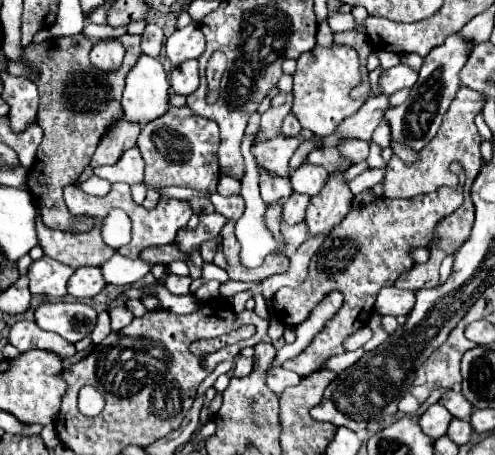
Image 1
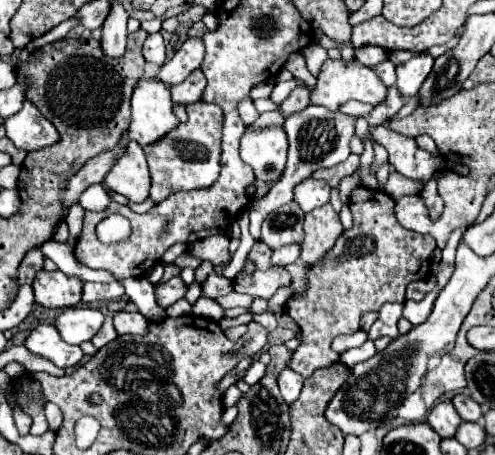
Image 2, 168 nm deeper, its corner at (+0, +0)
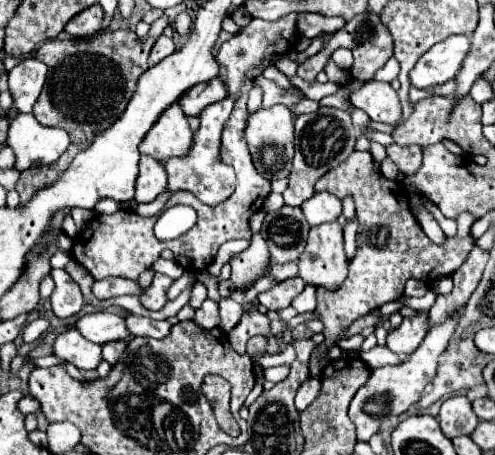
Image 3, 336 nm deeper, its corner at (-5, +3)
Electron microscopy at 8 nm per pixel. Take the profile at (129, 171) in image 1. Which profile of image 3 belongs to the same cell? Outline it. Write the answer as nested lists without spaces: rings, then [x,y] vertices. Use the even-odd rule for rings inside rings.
[[[141,155],[139,161],[139,175],[135,183],[135,199],[137,203],[149,203],[159,193],[167,189],[167,173],[157,159],[151,155]]]

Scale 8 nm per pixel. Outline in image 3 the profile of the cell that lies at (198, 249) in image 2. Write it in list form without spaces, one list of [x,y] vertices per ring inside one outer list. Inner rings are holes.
[[[255,233],[249,249],[245,249],[229,259],[229,265],[233,269],[231,281],[233,281],[235,289],[247,291],[263,275],[267,263],[269,263],[267,243],[259,233]]]

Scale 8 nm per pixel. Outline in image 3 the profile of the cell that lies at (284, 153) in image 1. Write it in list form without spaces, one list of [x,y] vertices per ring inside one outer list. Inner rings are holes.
[[[273,105],[269,109],[259,109],[257,113],[251,113],[245,135],[247,135],[247,143],[249,143],[255,169],[265,179],[275,181],[275,179],[283,179],[289,175],[291,161],[293,161],[293,117],[291,117],[289,107]]]

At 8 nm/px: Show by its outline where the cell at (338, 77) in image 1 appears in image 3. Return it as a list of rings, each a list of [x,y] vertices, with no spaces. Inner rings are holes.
[[[377,79],[365,81],[359,89],[351,93],[351,103],[357,109],[363,109],[373,121],[395,125],[401,117],[399,95],[385,81],[377,81]]]

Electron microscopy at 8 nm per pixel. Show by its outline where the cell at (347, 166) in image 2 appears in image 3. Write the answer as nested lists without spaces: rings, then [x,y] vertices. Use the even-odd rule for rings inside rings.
[[[353,151],[345,163],[327,171],[315,185],[315,191],[329,191],[343,199],[351,195],[357,207],[359,231],[357,231],[357,253],[349,259],[349,275],[335,291],[325,287],[317,287],[317,309],[313,311],[323,321],[325,341],[313,349],[309,359],[309,373],[321,375],[321,355],[329,359],[331,347],[335,347],[337,339],[341,339],[353,321],[365,317],[377,307],[397,301],[403,297],[405,281],[419,279],[425,283],[433,283],[439,277],[447,277],[461,267],[469,251],[473,249],[470,229],[475,218],[470,213],[461,213],[456,219],[457,233],[455,239],[449,239],[445,245],[435,245],[423,233],[417,219],[411,215],[409,195],[405,185],[398,180],[385,179],[383,175],[373,171],[371,153]]]

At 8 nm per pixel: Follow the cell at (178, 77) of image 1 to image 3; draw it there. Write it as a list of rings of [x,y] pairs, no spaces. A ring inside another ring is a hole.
[[[215,77],[209,83],[201,83],[201,85],[197,83],[197,87],[189,89],[187,95],[179,99],[179,105],[185,111],[185,115],[199,117],[199,113],[207,105],[211,105],[215,101],[221,101],[225,97],[227,97],[227,87],[223,85],[223,81],[219,77]]]

